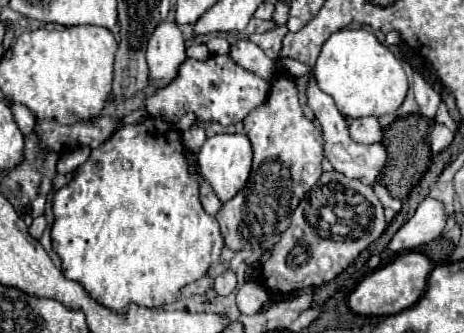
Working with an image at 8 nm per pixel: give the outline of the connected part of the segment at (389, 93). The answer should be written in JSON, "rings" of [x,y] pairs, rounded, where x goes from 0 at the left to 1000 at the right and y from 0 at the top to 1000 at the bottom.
{"rings":[[[782,84],[726,90],[696,132],[696,150],[675,198],[688,264],[709,282],[731,336],[748,354],[825,348],[851,336],[877,288],[877,228],[864,186],[825,138],[813,108]]]}

